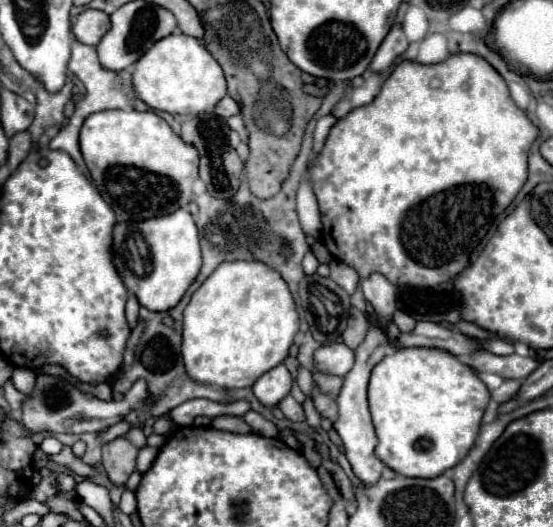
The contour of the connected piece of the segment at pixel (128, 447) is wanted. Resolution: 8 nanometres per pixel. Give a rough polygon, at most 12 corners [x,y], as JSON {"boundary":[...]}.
{"boundary":[[119,437],[103,445],[103,467],[113,485],[135,471],[137,447]]}

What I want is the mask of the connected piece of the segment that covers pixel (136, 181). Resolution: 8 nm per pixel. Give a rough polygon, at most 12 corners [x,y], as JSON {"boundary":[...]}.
{"boundary":[[93,113],[79,143],[119,221],[189,205],[199,151],[155,113]]}

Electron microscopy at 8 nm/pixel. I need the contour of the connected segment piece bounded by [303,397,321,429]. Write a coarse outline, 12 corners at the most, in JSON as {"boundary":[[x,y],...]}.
{"boundary":[[309,397],[305,399],[303,409],[307,415],[307,425],[317,429],[321,425],[319,413],[313,409]]}

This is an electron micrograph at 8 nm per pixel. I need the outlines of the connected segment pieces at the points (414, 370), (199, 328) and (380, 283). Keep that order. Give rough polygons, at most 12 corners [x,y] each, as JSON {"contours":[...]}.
{"contours":[[[445,349],[373,367],[375,455],[427,479],[465,459],[491,393]],[[225,261],[183,311],[189,377],[251,387],[299,331],[281,273]],[[381,273],[361,279],[365,299],[387,325],[395,305],[395,285]]]}

